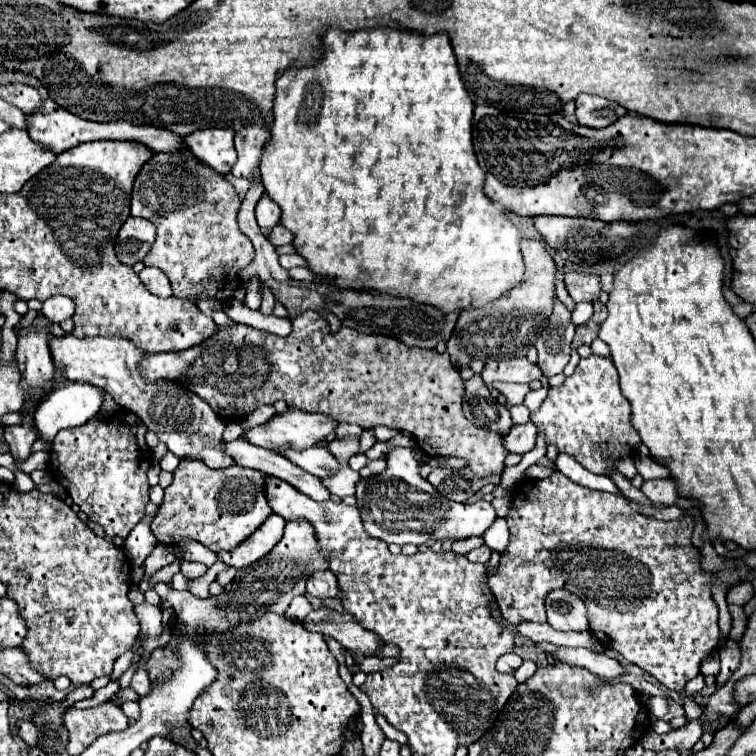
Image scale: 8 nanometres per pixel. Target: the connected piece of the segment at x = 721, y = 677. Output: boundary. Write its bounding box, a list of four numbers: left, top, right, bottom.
[716,641,740,685]

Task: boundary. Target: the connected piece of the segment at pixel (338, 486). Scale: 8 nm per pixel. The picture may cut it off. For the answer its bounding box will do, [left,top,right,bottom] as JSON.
[322,465,362,499]

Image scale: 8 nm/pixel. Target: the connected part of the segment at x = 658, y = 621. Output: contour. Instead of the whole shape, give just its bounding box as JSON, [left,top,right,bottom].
[488,471,752,691]

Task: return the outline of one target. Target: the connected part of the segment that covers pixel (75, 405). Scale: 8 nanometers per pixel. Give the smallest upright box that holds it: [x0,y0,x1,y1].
[34,381,106,441]

